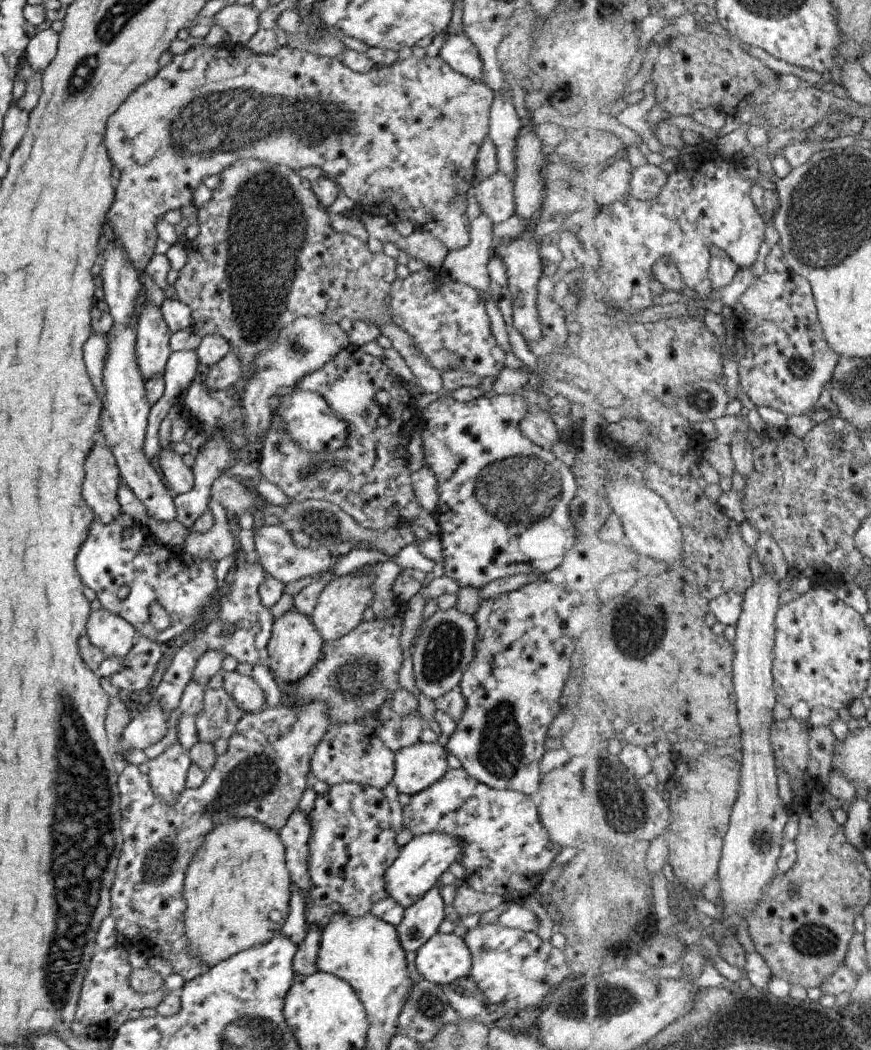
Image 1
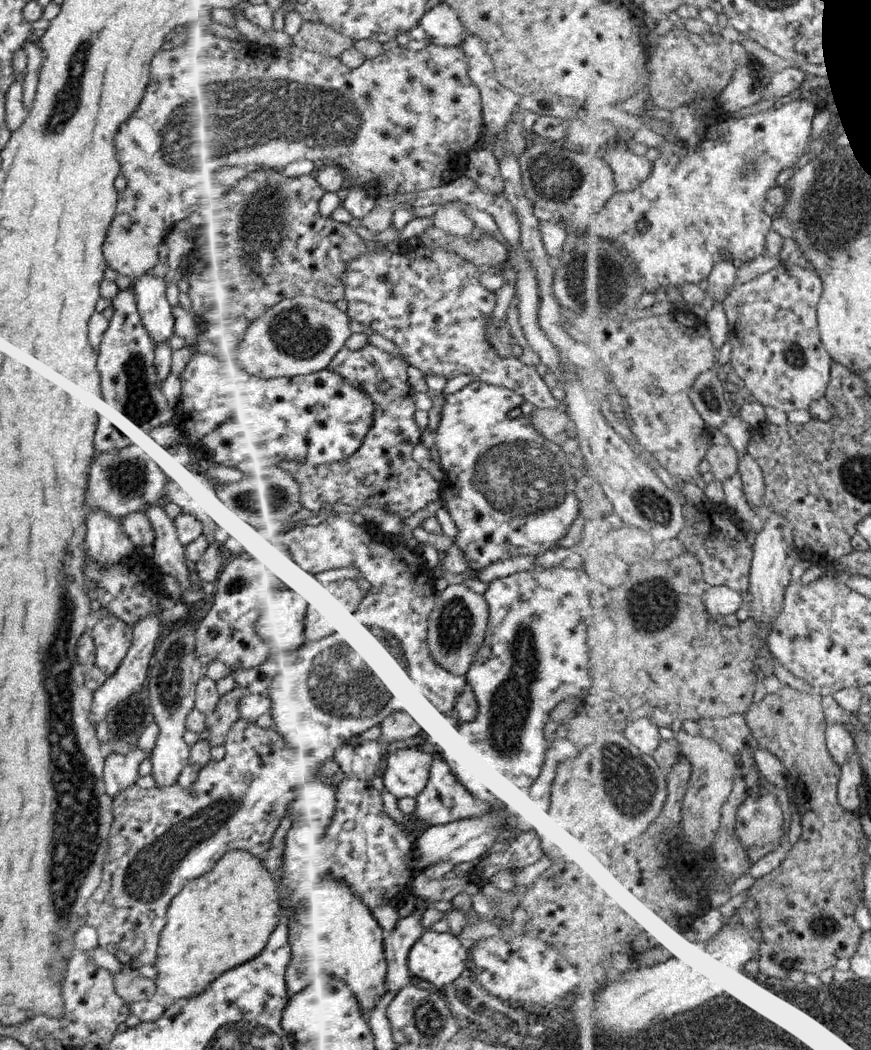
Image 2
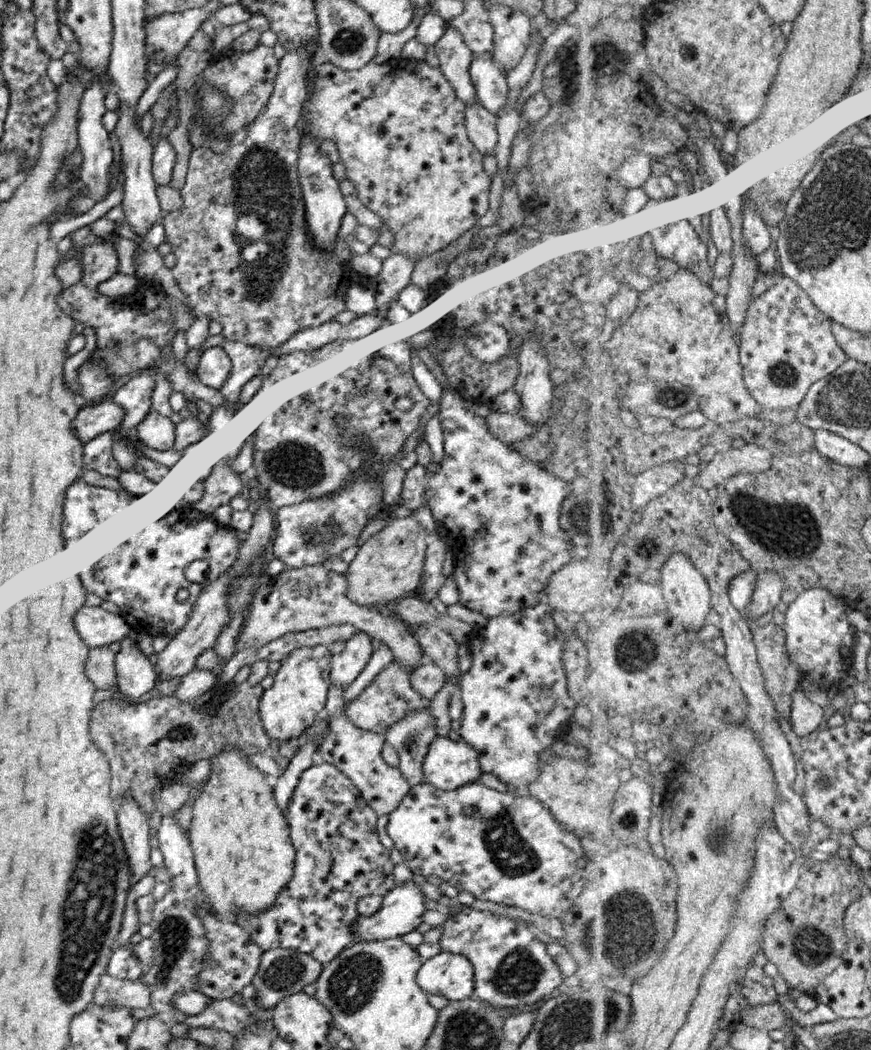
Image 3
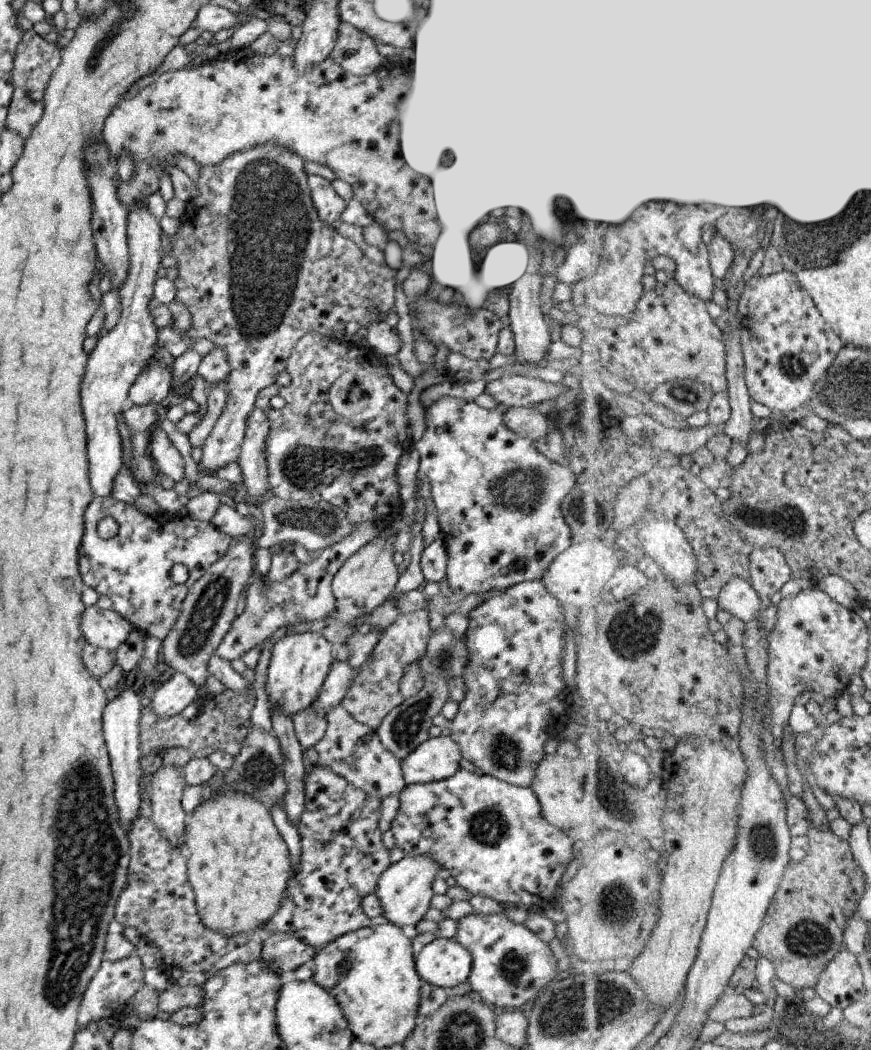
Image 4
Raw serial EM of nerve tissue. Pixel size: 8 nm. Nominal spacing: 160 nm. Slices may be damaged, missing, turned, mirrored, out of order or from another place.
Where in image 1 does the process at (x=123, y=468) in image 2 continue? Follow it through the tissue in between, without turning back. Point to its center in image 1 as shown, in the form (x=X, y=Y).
(x=179, y=371)

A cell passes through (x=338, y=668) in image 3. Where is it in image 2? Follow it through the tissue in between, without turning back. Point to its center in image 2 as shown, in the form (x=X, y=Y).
(x=159, y=839)

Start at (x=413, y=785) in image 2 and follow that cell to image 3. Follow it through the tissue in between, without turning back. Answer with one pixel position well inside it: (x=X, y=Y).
(x=449, y=763)

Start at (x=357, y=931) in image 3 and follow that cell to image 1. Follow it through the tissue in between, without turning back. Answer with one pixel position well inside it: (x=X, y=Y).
(x=419, y=864)

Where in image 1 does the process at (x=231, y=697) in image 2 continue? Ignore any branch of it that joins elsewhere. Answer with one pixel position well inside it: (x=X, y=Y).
(x=217, y=721)

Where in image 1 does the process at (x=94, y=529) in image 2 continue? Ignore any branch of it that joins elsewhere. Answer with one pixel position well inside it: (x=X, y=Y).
(x=101, y=479)

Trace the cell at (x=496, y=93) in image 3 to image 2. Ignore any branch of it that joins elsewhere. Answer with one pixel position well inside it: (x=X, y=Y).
(x=442, y=25)

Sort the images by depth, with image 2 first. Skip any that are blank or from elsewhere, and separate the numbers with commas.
2, 1, 4, 3

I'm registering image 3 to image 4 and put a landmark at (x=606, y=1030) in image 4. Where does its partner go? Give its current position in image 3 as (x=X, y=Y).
(x=614, y=1043)

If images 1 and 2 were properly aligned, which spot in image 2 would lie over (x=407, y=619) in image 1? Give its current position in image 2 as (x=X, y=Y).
(x=413, y=606)

